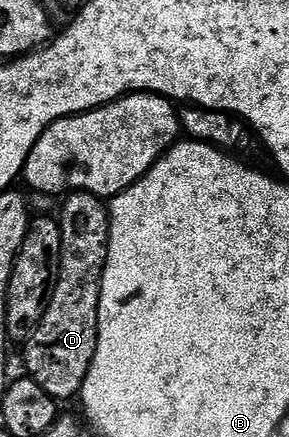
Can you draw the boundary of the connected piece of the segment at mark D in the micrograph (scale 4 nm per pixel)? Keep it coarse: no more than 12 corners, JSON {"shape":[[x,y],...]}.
{"shape":[[64,196],[59,281],[28,378],[78,398],[97,348],[106,200]]}

